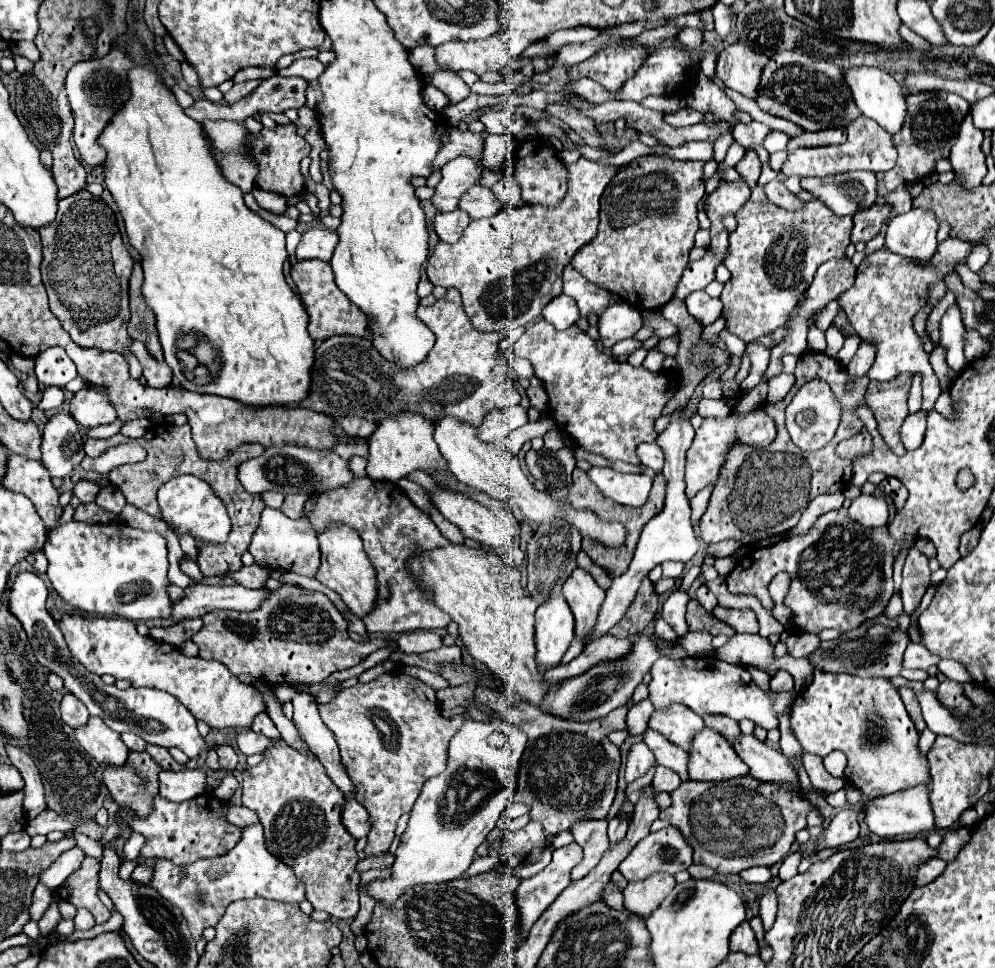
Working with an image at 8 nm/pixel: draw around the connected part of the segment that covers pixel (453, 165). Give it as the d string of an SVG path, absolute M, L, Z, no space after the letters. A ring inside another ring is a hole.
M457 158L445 164L445 168L441 168L441 174L443 178L435 186L431 202L437 208L437 212L451 212L457 208L461 192L465 192L465 188L469 188L469 184L477 180L477 168L471 160Z

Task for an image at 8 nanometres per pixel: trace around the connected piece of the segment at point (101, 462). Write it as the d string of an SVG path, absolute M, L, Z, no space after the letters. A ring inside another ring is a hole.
M131 442L131 444L117 444L107 448L99 458L89 458L85 456L81 462L83 470L95 470L95 472L106 473L111 472L111 468L121 466L121 464L137 464L141 460L145 460L147 452L145 448L141 448L139 444Z

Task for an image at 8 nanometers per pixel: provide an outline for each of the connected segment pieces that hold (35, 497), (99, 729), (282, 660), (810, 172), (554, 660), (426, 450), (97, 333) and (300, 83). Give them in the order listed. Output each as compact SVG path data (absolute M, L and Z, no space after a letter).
M11 454L3 486L11 492L25 494L35 504L37 514L47 524L49 532L59 526L59 518L63 514L59 504L59 490L51 484L51 476L41 462Z
M89 716L89 722L75 728L77 742L85 748L85 752L95 758L99 764L107 766L121 766L125 764L127 746L123 744L121 736L113 732L105 722L97 716Z
M283 586L273 590L273 596L257 612L235 612L235 610L217 610L209 612L203 618L203 628L191 638L199 646L199 658L217 660L227 666L233 676L249 674L263 678L271 684L319 684L329 674L337 670L347 670L363 662L371 652L387 646L385 638L369 639L359 643L351 640L347 634L347 622L333 602L323 592L309 592L299 586Z
M859 116L853 124L847 126L847 142L839 146L819 146L819 148L797 148L793 150L785 164L785 176L827 176L827 174L841 174L853 170L871 170L871 172L887 172L897 162L897 150L893 144L893 136L885 132L877 122Z
M563 596L551 598L537 608L537 662L541 668L553 668L561 662L575 636L573 612Z
M405 410L381 420L377 430L371 434L367 476L373 480L397 482L399 478L405 478L413 470L449 472L445 458L439 454L439 448L433 442L433 424L425 420L421 414Z
M79 190L59 200L57 220L39 230L43 242L41 276L49 294L51 312L59 318L67 334L83 348L113 350L127 358L133 378L141 376L141 364L131 354L127 334L129 278L133 258L127 252L117 218L103 198Z
M271 76L257 90L253 90L251 94L247 94L245 98L241 98L235 104L221 104L221 102L211 102L207 98L201 98L191 108L185 108L185 114L189 118L193 118L195 122L199 122L201 126L203 126L205 120L237 120L237 122L243 122L247 116L253 116L255 110L257 112L285 112L289 108L301 108L307 100L305 98L305 88L307 88L307 82L303 78Z

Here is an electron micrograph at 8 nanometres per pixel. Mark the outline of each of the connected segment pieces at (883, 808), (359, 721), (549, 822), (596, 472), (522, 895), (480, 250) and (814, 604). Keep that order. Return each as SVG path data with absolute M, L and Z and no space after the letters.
M915 786L909 790L887 794L885 798L879 796L877 800L867 800L861 808L863 820L867 828L883 838L895 838L903 834L921 834L927 830L933 830L933 812L929 804L929 788L927 786Z
M403 672L381 674L377 680L369 684L355 684L353 688L347 688L339 696L335 696L333 702L319 706L319 712L327 728L335 734L335 740L341 748L343 766L347 768L347 774L357 788L355 790L357 802L363 804L369 812L371 832L367 836L367 846L363 852L367 858L385 854L393 842L397 820L401 818L401 814L411 812L425 780L445 770L447 744L451 736L461 728L465 716L453 716L449 720L443 718L435 690Z
M475 688L473 704L489 706L495 714L517 724L517 728L529 736L513 800L529 804L531 820L541 822L545 832L555 836L561 830L569 830L573 820L581 816L607 816L615 800L617 772L621 766L621 752L609 742L607 734L611 730L627 730L627 706L615 708L605 720L575 722L551 716L523 700L509 702L505 696L489 688Z
M593 466L587 474L607 498L623 506L643 506L653 484L647 474L621 474L613 468Z
M571 842L563 848L557 848L553 852L553 860L549 866L545 866L539 874L527 878L521 882L519 890L517 890L517 908L519 908L519 916L521 916L521 934L523 938L527 938L529 928L535 924L535 920L555 902L555 898L569 886L569 874L573 870L573 866L577 866L583 860L583 848L577 842Z
M579 158L575 164L567 166L569 172L569 188L561 204L557 206L541 206L541 204L525 204L521 208L501 208L497 214L481 220L471 220L465 228L463 236L455 244L439 242L425 264L425 274L431 284L457 288L463 298L463 308L471 318L473 326L481 332L497 332L497 330L515 330L519 326L527 326L535 322L543 308L563 292L563 270L575 256L575 252L595 238L599 226L599 198L613 178L617 168L601 166L593 160Z
M845 508L827 512L817 518L809 534L805 536L793 536L783 542L777 542L769 548L759 548L753 552L743 554L737 560L737 566L731 570L731 574L725 578L727 590L731 594L751 594L757 596L765 610L773 610L775 602L769 596L769 582L777 572L789 572L793 582L789 588L789 594L785 596L785 606L793 614L795 630L807 632L807 634L819 634L825 628L835 628L839 632L847 632L857 628L869 618L875 618L883 614L885 606L889 604L889 598L893 596L893 546L895 540L889 536L887 526L883 528L863 528L855 520L849 518Z

